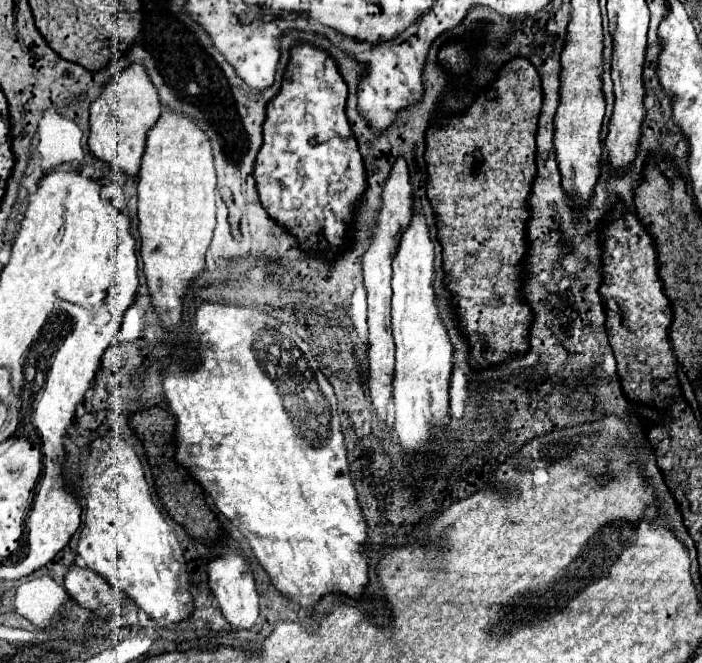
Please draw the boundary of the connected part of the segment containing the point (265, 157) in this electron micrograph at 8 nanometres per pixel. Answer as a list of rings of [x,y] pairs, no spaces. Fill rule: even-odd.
[[[295,44],[291,58],[283,74],[281,88],[267,104],[267,116],[263,124],[263,146],[255,160],[255,182],[261,204],[269,216],[285,226],[307,250],[323,252],[325,256],[337,254],[341,244],[347,244],[351,214],[357,198],[365,192],[365,168],[357,150],[357,140],[345,116],[347,84],[337,72],[337,62],[327,50],[313,44]]]

